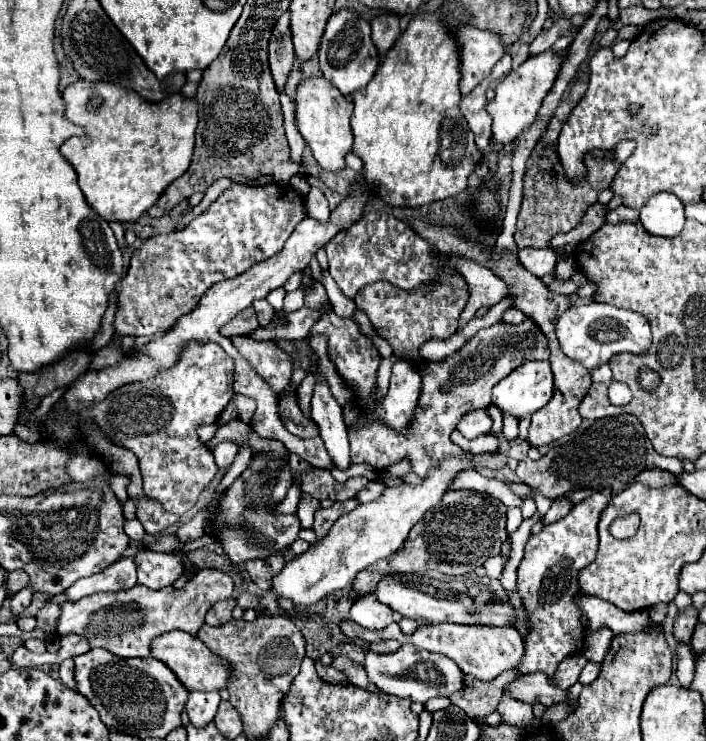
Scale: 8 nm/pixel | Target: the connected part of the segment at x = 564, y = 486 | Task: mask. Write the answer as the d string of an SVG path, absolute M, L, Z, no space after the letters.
M617 415L615 425L611 417L599 419L573 441L565 443L563 451L561 447L553 447L539 461L523 459L517 467L517 477L525 485L535 487L547 499L557 499L573 489L603 489L613 487L615 483L631 483L641 471L653 465L671 471L673 475L679 475L679 471L683 469L679 459L665 459L655 453L649 439L643 435L643 425L639 423L639 419L635 419L633 415Z

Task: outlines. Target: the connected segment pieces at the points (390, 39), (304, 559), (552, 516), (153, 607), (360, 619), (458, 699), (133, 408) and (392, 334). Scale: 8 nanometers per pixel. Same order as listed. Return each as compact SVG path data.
M377 17L371 21L373 27L373 43L379 51L379 55L385 55L389 51L389 47L393 47L393 43L397 41L397 37L401 37L401 29L399 29L399 21L395 17Z
M445 459L439 467L431 469L421 485L389 487L377 501L363 503L355 511L339 517L331 531L311 545L305 553L289 561L279 575L273 577L273 591L301 607L313 605L323 597L333 595L337 589L351 585L359 571L393 555L407 539L411 527L423 517L429 507L435 507L453 475L463 469L459 459Z
M567 499L555 501L555 503L551 505L551 509L547 511L547 515L543 517L543 525L551 525L553 521L557 521L557 519L563 519L563 517L569 513L569 509L571 509L571 503L569 503Z
M199 569L195 577L183 587L163 587L161 591L147 589L145 585L135 585L127 591L91 595L89 599L79 599L75 603L61 603L61 615L57 623L57 635L81 635L89 641L91 649L107 649L109 653L129 659L129 657L149 657L151 641L169 631L187 631L197 635L205 623L207 611L223 599L233 595L233 579L219 569Z
M371 593L363 595L353 603L351 619L365 629L383 629L389 625L389 605L381 603Z
M471 677L467 679L469 679L469 691L465 691L465 695L451 695L451 703L461 707L473 719L493 713L499 705L499 695L503 685L499 685L497 681L477 683Z
M189 343L173 371L165 371L149 383L133 383L133 387L113 391L105 403L81 411L81 419L93 419L113 443L137 455L145 497L155 499L169 513L185 515L217 473L213 453L197 439L197 425L215 423L231 397L233 359L217 343Z
M445 275L445 279L437 279L435 283L419 287L415 291L405 291L385 281L369 283L357 293L355 299L357 307L367 313L377 333L385 341L389 341L393 353L399 355L403 361L419 367L421 363L425 363L425 359L419 357L419 349L423 343L435 337L447 339L457 331L459 315L469 301L469 289L461 275Z

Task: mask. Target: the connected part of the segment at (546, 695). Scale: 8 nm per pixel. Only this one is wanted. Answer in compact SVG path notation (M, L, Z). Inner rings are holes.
M541 671L537 673L527 673L527 675L517 675L513 683L505 687L505 697L513 697L517 701L523 701L527 705L553 705L561 703L567 697L567 691L555 689L549 685L549 677Z

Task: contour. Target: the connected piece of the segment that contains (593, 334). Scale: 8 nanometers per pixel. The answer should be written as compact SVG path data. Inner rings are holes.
M597 301L567 309L559 317L555 331L565 355L569 355L575 361L581 361L587 367L587 371L593 371L599 365L607 363L611 355L615 355L617 351L641 353L647 351L647 347L651 345L651 325L641 313L617 309L609 303L597 303Z

